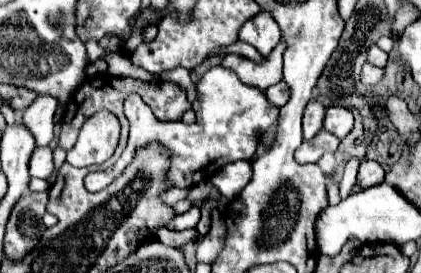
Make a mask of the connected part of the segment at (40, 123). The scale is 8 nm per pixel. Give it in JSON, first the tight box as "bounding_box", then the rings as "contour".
{"bounding_box":[23,94,59,148],"contour":[[[39,94],[23,114],[25,126],[31,130],[37,146],[41,148],[49,146],[49,142],[53,140],[53,116],[57,106],[59,102],[55,98],[51,98],[49,94]]]}

